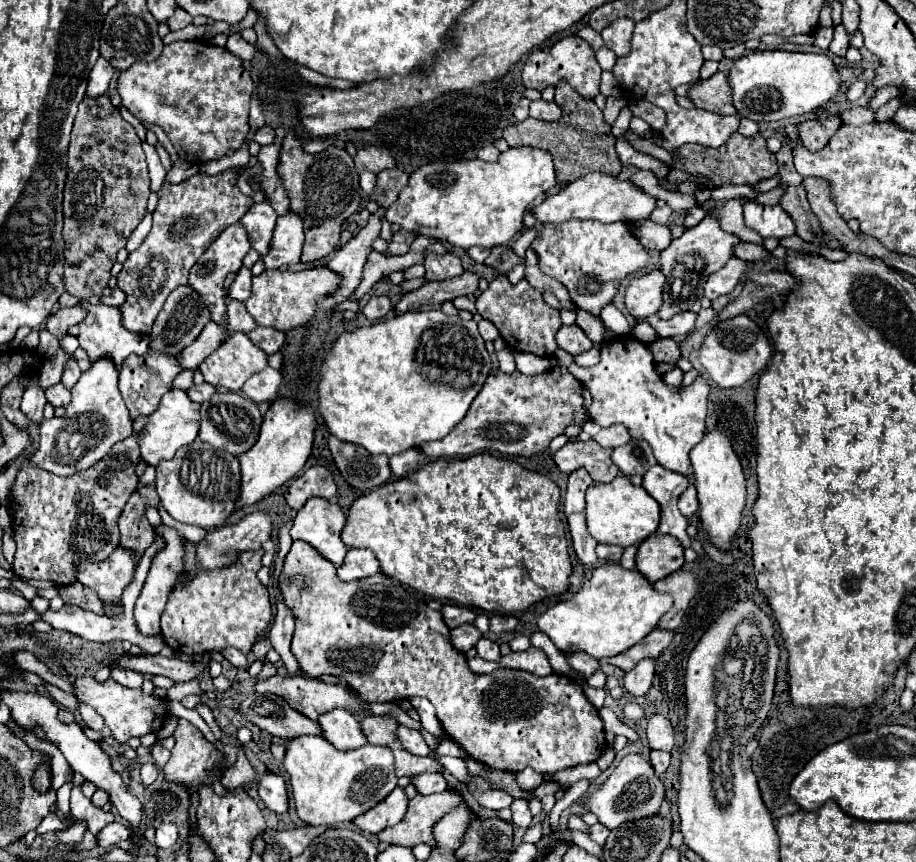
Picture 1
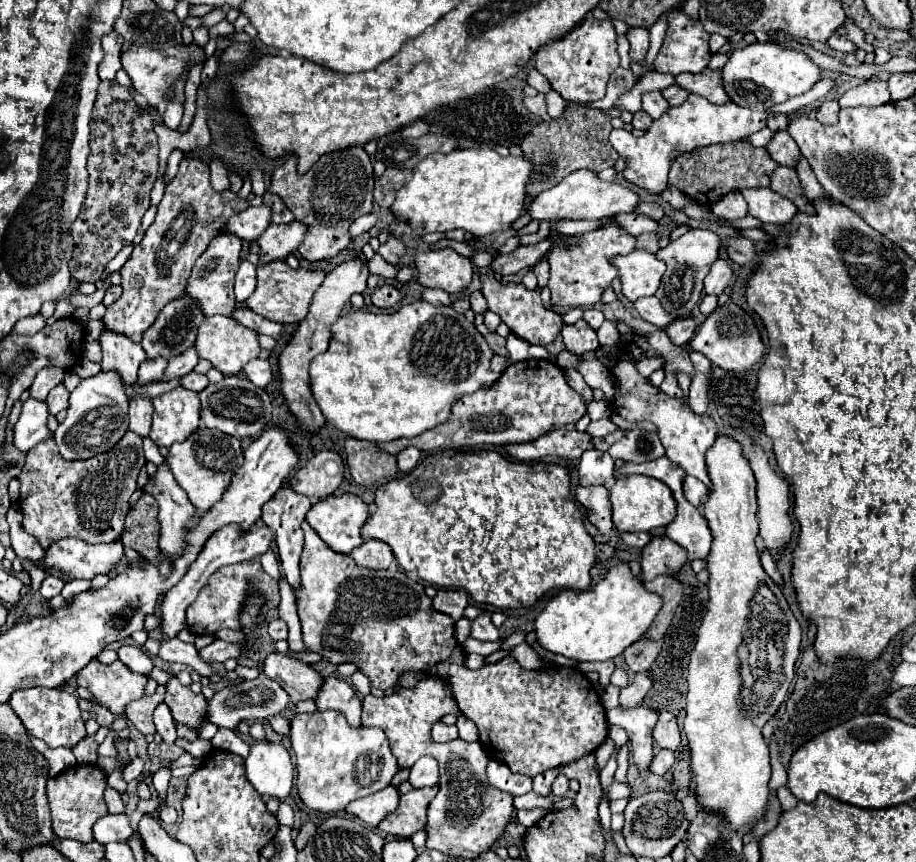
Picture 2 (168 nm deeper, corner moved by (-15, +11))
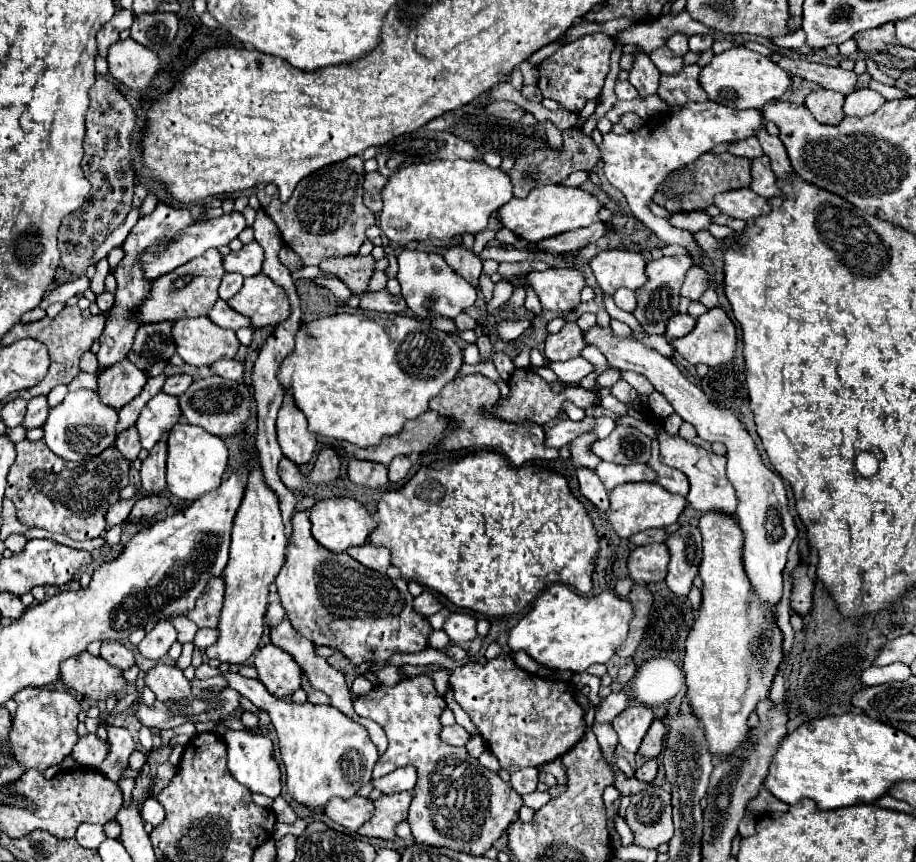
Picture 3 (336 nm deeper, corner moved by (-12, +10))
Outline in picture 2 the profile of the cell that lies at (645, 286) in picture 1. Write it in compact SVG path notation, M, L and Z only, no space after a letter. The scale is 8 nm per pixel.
M631 251L629 255L617 255L613 257L613 265L619 271L621 293L629 301L655 295L665 273L665 263L647 251Z

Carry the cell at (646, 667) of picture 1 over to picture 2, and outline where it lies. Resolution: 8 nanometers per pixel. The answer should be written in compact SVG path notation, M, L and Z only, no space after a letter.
M637 673L635 675L635 681L631 685L627 685L627 689L621 689L621 695L619 695L619 705L625 707L625 709L631 709L631 707L637 707L641 705L645 693L651 689L651 679L647 673Z

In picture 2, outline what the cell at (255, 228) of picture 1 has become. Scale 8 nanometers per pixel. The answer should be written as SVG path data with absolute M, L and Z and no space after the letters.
M267 205L261 207L247 207L241 213L235 213L231 221L223 227L223 233L231 233L245 241L255 241L271 223L271 209Z

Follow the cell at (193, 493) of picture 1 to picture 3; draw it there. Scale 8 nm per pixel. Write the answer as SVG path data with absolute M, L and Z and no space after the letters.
M180 422L176 428L172 428L172 434L168 434L166 466L168 466L166 470L168 490L180 500L194 502L206 492L214 492L220 488L222 476L228 466L228 448L220 436L214 436L200 426Z

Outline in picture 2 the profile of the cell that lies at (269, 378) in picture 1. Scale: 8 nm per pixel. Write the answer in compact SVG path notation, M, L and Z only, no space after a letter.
M255 359L243 365L243 375L257 387L267 387L273 377L273 365L269 359Z

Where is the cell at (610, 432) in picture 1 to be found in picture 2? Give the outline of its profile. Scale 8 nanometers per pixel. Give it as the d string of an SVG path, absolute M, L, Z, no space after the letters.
M599 419L599 421L591 421L589 427L585 429L585 433L589 433L591 437L605 437L609 433L613 433L617 429L617 425L611 419Z

